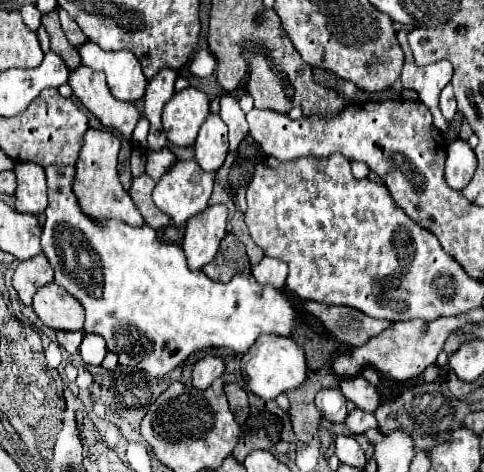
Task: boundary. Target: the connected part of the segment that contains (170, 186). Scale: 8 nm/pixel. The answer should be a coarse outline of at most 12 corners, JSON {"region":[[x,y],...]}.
{"region":[[178,160],[154,188],[154,202],[182,226],[204,208],[214,172]]}

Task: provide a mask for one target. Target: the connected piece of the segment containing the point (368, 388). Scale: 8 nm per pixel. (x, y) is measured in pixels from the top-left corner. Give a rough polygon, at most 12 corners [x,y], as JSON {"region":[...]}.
{"region":[[362,376],[342,380],[342,394],[364,412],[380,406],[378,390]]}

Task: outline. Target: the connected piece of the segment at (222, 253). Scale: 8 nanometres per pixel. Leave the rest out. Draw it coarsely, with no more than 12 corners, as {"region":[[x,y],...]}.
{"region":[[226,234],[202,268],[212,280],[250,276],[244,244]]}

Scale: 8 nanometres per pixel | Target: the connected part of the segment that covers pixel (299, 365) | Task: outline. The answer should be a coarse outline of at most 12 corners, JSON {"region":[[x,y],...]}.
{"region":[[260,336],[242,356],[248,390],[262,400],[308,374],[292,338]]}

